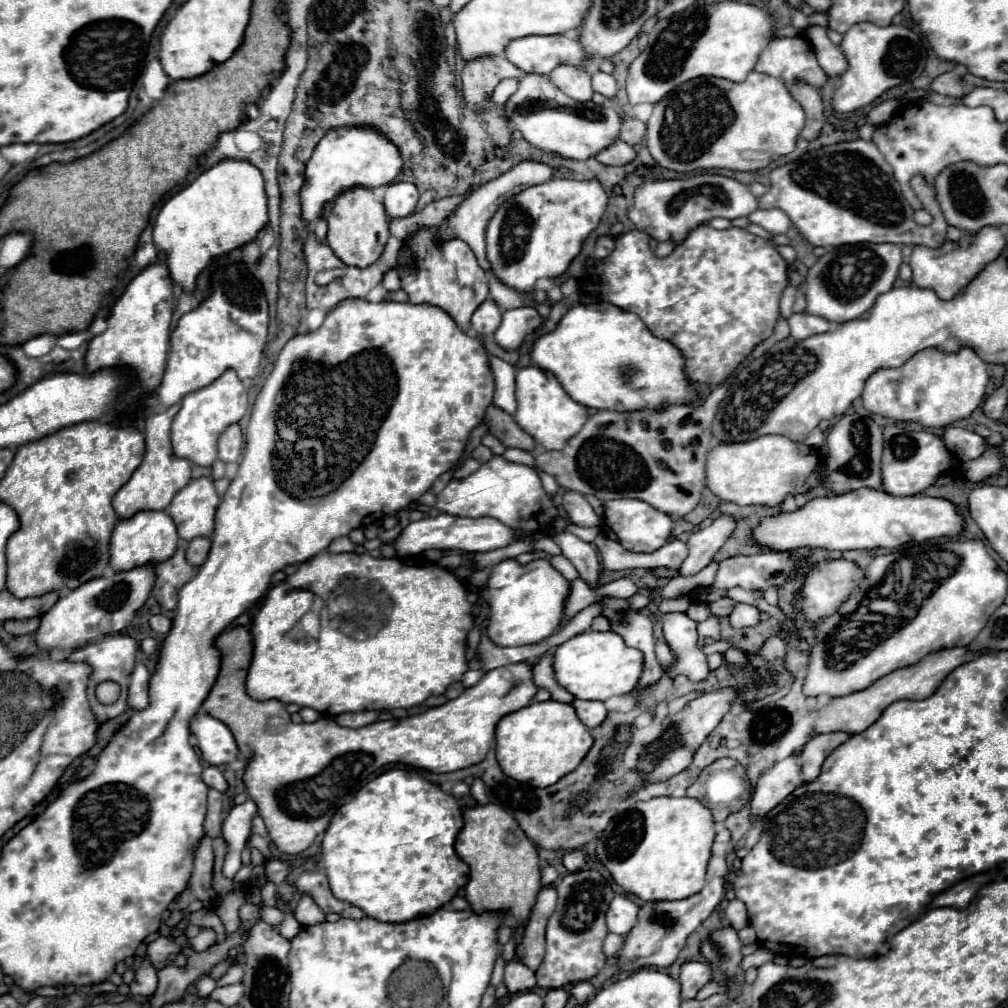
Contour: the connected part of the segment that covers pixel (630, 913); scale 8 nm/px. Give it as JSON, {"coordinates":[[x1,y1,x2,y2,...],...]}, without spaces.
{"coordinates":[[616,896,610,902,610,910,606,914,608,930,614,932,614,934,626,934,634,926,636,914,638,914,638,906,632,898]]}

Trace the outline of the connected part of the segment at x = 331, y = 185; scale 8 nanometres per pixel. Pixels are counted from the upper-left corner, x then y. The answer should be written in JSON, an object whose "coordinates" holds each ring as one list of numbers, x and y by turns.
{"coordinates":[[336,128,330,130,316,146,304,172,304,186,300,190,302,220,306,224,324,216,324,206,334,202,342,192,352,188,380,188,390,184,402,168,398,148,374,128]]}

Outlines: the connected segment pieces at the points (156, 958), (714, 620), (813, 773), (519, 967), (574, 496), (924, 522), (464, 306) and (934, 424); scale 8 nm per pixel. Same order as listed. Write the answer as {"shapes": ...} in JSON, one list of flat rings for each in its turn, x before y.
{"shapes":[[[158,936,156,940,152,940,148,944,148,956,150,956,150,962,154,964,156,970,162,970,164,966,168,966,170,958,178,956,180,952,182,952,182,946,176,944,172,938]],[[711,615,707,620,698,623,697,629,699,634,698,644,700,648,704,646,704,639,706,637,711,637,715,641,721,640,720,620,714,615]],[[844,732,816,736,816,738,808,740,808,744,802,748,802,754,798,758,798,762,802,766,802,776,804,776,802,784,814,782,820,776,824,760,846,740,848,740,848,736]],[[512,960,507,963,505,970,512,971,511,994,516,993,519,989,519,985,516,982,517,980,523,980,523,991,530,990,530,988,536,986,536,976,534,976,534,972,526,965]],[[566,492,562,496,562,508,568,520,576,526,598,526,600,524,600,518,592,510,592,506,578,492]],[[860,488,842,496,812,498,804,508,792,514,766,518,756,530,754,540,774,550,796,550,802,546,828,550,874,550,898,548,906,542,924,542,930,538,960,536,966,522,960,508,934,496,892,496,884,490]],[[434,228,416,232,402,248,398,256,398,270,402,278,402,290,412,304,432,304,452,316,460,330,470,330,470,318,476,308,488,298,488,276,480,268,474,252,462,240,450,240,446,244,434,244]],[[926,348,914,354,900,368,886,368,874,372,862,392,864,408,872,414,890,418,894,422,912,422,926,428,942,428,966,420,982,406,986,386,990,382,988,366,974,350,964,348,958,354,944,354,936,348]]]}

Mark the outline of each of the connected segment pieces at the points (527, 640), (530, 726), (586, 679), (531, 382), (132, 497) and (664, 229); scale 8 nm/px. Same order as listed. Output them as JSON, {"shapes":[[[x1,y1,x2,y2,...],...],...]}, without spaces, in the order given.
{"shapes":[[[514,558,502,560,492,566,488,578,488,604,490,618,486,626,486,636,498,646,522,646,536,644,552,636,562,622,562,604,570,588,568,580,552,568,546,560,534,560,520,564]],[[556,700,532,702,508,716,496,726,496,758,506,776,546,788,572,772,592,748,590,730,578,720,572,704]],[[582,632,562,646,558,646,554,656,556,680,562,688,572,692,580,700,608,700,612,696,628,694,638,686,642,676,644,656,636,648,626,646,622,636,616,632]],[[538,366,520,368,516,372,516,402,518,410,514,414,514,420,546,450,562,450,568,440,578,432,578,428,582,428,582,424,588,420,586,408,566,394,552,372]],[[174,404,166,412,154,414,146,420,146,430,144,430,146,454,144,454,144,460,136,468,132,478,120,488,120,492,112,500,112,506,122,520,128,520,136,512,142,512,142,510,166,510,170,506,172,498,190,482,192,464,188,460,176,458,172,452,172,444,170,444,170,428,172,428,172,420,178,414,178,410,180,410,180,404]],[[706,172,706,174,686,178,686,180,654,180,654,182,642,184,634,194,634,208,628,212,628,218,634,222,634,226,640,232,646,232,656,242,672,240,676,244,682,244,688,238,688,234,694,228,698,228,700,224,708,224,712,218,728,218,728,220,742,218,742,216,750,214,750,208,756,210,758,202,756,202,756,196,748,190,748,186,744,186,732,178,726,178,726,176]]]}

